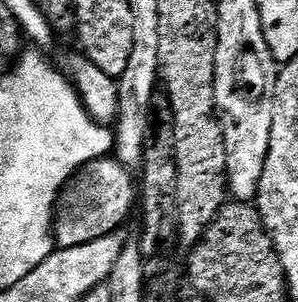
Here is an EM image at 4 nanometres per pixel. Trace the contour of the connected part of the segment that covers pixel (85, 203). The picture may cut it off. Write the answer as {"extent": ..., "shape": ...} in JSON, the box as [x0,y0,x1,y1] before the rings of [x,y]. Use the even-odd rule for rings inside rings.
{"extent":[53,158,139,248],"shape":[[[106,158],[104,160],[92,160],[90,164],[85,164],[79,171],[77,175],[65,185],[58,201],[57,207],[55,209],[55,215],[53,217],[53,238],[57,248],[70,248],[71,246],[87,246],[87,242],[95,242],[95,238],[103,238],[107,234],[118,231],[122,226],[121,223],[128,218],[129,215],[134,215],[135,205],[139,200],[139,184],[135,179],[133,180],[134,173],[130,169],[126,168],[125,165],[120,164],[116,158]]]}

